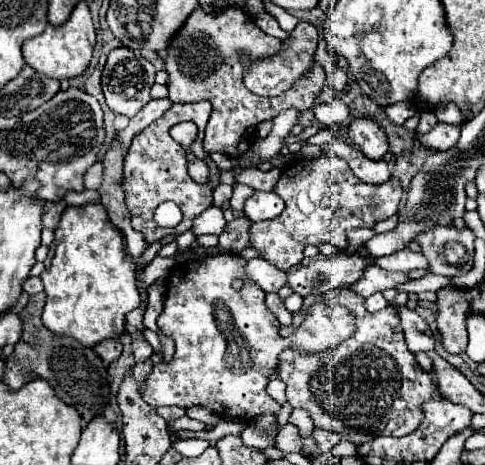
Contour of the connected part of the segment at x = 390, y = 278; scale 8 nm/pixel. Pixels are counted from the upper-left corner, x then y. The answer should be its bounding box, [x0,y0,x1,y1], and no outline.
[348,266,410,298]

